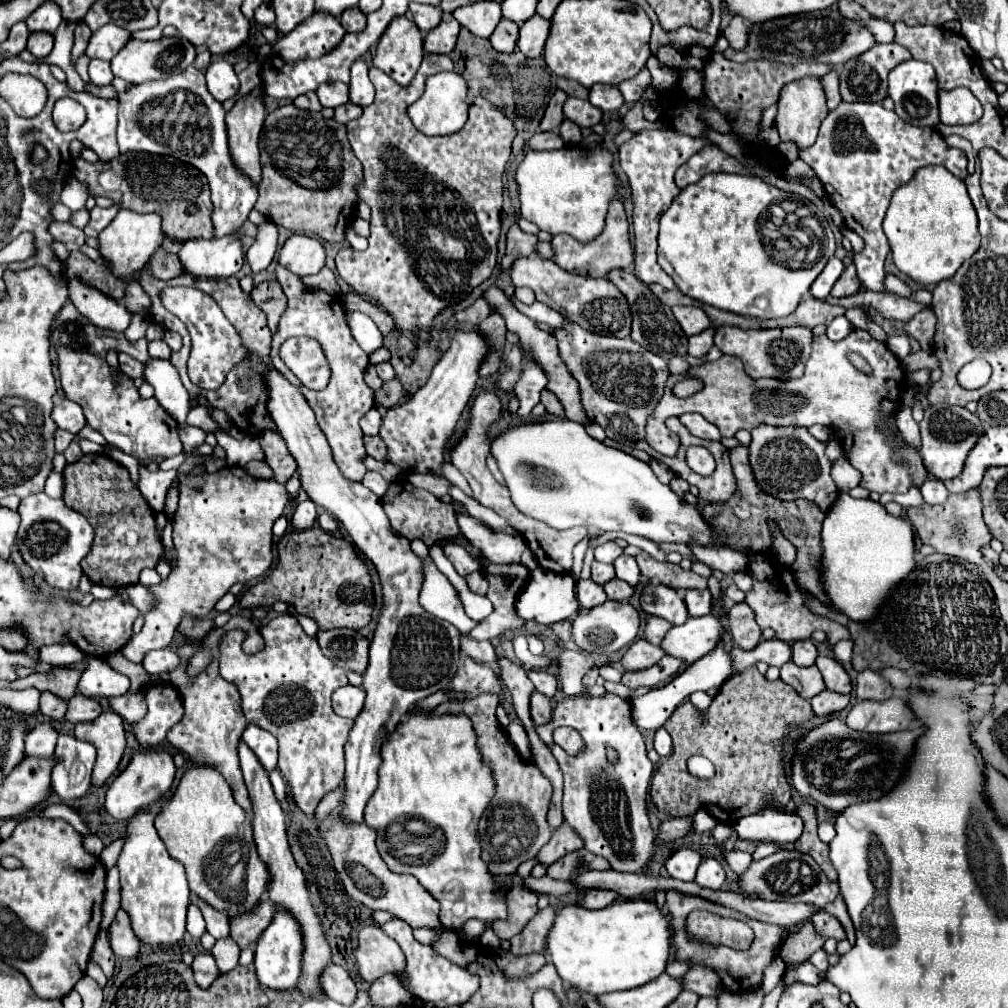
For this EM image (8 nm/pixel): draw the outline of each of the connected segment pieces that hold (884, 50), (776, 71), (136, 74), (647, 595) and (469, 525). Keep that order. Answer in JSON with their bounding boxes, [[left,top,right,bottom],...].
[[840,43,910,103],[704,53,830,137],[112,37,196,83],[640,585,690,625],[456,515,528,563]]

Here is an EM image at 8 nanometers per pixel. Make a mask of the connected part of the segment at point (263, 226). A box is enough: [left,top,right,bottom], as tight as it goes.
[246,221,278,273]

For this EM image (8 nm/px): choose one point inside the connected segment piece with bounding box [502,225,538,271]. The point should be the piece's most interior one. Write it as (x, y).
(520, 244)

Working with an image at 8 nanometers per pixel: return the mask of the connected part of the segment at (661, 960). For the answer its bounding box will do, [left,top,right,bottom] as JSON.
[548,899,670,995]

